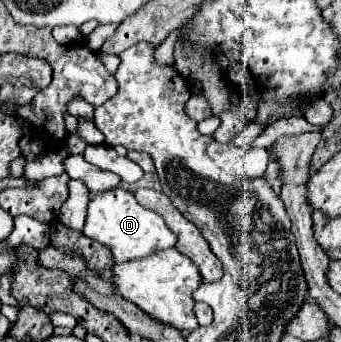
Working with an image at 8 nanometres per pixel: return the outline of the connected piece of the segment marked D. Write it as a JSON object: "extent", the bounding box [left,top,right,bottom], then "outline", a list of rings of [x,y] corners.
{"extent":[84,188,178,262],"outline":[[[114,188],[110,192],[92,196],[92,200],[88,204],[86,224],[84,224],[84,236],[92,238],[100,244],[110,246],[116,262],[128,262],[128,260],[144,258],[144,256],[150,256],[158,250],[172,248],[178,242],[176,236],[162,222],[162,216],[140,206],[134,192],[124,190],[124,188]]]}

